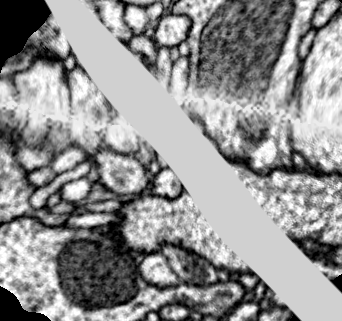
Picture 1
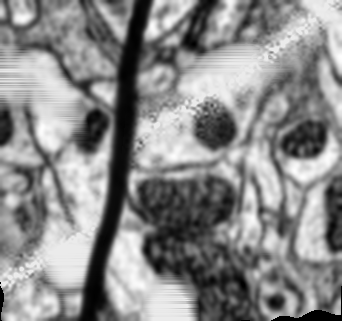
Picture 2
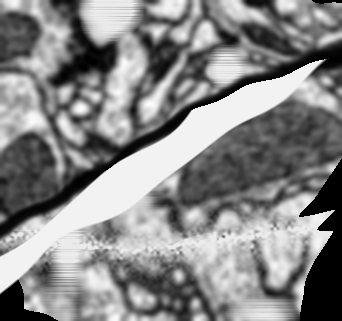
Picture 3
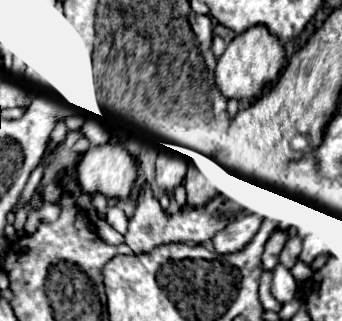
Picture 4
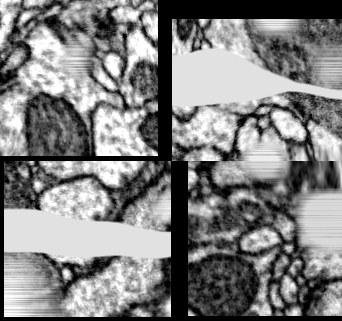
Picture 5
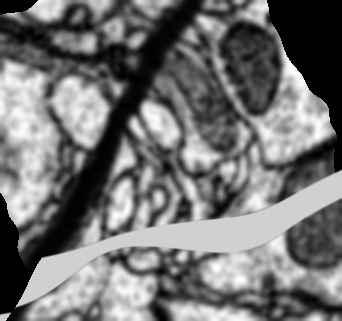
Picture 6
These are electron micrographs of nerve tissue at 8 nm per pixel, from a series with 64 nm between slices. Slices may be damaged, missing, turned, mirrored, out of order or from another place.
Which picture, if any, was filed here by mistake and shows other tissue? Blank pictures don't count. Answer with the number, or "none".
2

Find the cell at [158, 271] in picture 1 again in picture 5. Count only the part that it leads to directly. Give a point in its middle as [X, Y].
[265, 238]

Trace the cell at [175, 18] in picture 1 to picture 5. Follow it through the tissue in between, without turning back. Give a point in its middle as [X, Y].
[247, 139]

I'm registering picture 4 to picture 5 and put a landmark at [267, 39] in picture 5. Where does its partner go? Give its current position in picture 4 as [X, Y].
[105, 48]

